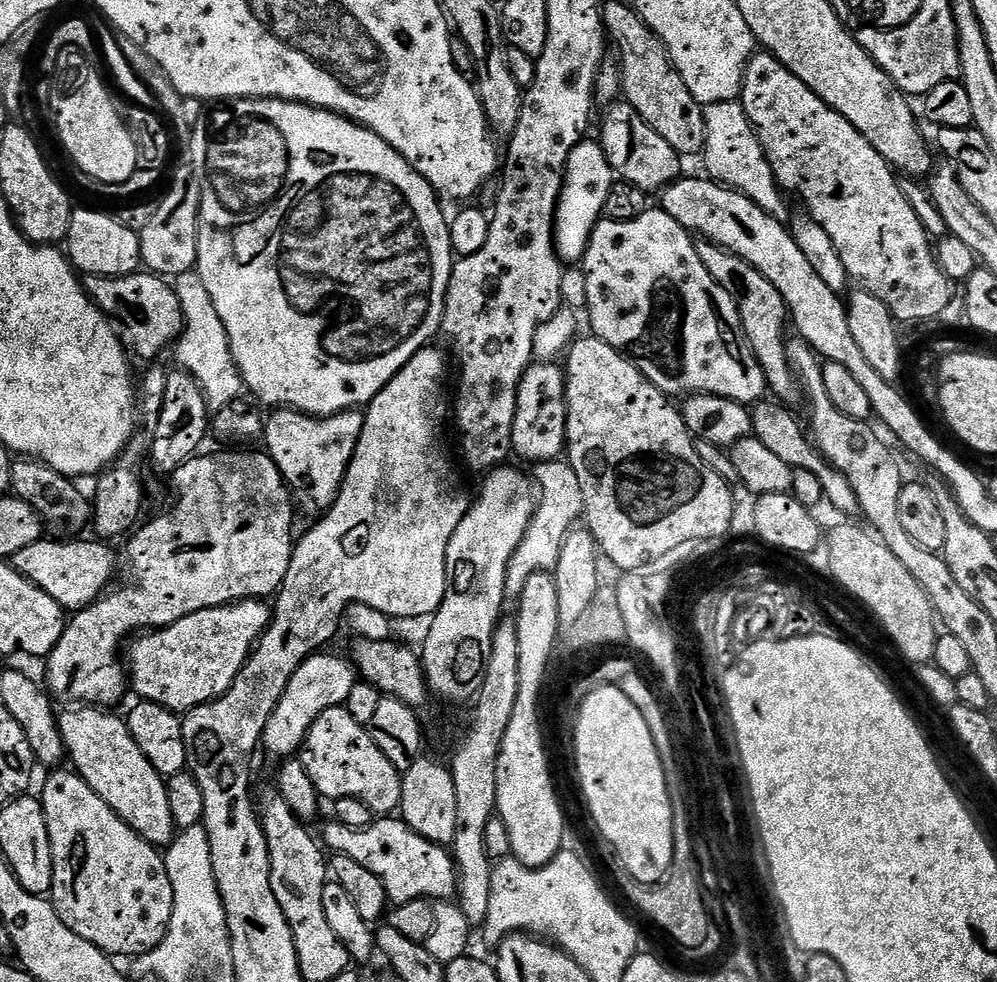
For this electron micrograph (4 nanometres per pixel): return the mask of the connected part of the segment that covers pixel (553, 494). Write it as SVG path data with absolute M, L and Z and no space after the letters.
M563 459L546 460L535 465L534 484L538 489L538 503L532 521L516 547L514 558L510 558L506 570L504 595L509 601L517 601L526 578L535 572L555 569L562 542L574 525L583 517L584 503L582 490L578 486L578 474L574 474L571 464Z

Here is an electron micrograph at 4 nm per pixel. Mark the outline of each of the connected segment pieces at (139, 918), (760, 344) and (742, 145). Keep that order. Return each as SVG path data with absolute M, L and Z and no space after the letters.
M75 771L56 772L44 784L44 817L52 851L52 891L50 899L56 913L78 934L109 956L144 956L166 938L174 910L174 890L166 874L161 849L147 844Z
M697 239L695 245L702 266L706 266L706 270L710 270L710 278L714 278L714 282L718 282L718 286L722 286L722 290L726 290L735 299L736 309L740 315L740 325L744 331L744 339L748 341L754 358L760 364L760 369L764 371L764 383L767 391L777 401L788 406L795 405L795 400L801 399L802 389L796 376L792 373L792 368L788 365L788 359L784 353L786 309L782 294L778 294L778 290L774 290L772 283L760 271L747 264L742 258L738 258L734 253L728 252L725 248L719 248L718 245L712 244L708 240Z
M731 100L707 105L704 108L704 121L706 142L702 161L704 160L705 166L708 167L707 175L716 183L733 188L735 192L741 192L771 216L783 217L785 197L780 185L776 183L770 162L762 150L755 130L752 129L743 103Z

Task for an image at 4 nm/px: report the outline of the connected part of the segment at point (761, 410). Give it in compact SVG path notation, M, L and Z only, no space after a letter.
M765 398L751 405L750 411L752 414L751 435L755 436L758 442L762 442L762 446L766 446L778 458L782 458L782 462L786 462L793 470L798 468L810 470L810 474L814 474L818 482L822 482L824 500L832 503L838 511L853 513L857 511L856 495L854 490L850 490L850 482L846 482L846 478L842 478L842 474L816 451L805 425L801 421L800 424L796 421L791 407L775 399Z

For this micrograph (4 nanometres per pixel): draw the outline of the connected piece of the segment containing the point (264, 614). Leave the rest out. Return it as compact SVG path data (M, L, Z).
M237 600L221 608L198 610L198 614L190 614L170 626L157 628L133 639L132 649L130 644L126 652L126 672L130 677L131 691L133 688L141 701L169 708L177 714L187 714L193 708L217 700L226 694L226 690L230 690L234 678L238 678L242 666L260 643L260 635L271 624L274 612L266 605L264 600Z

